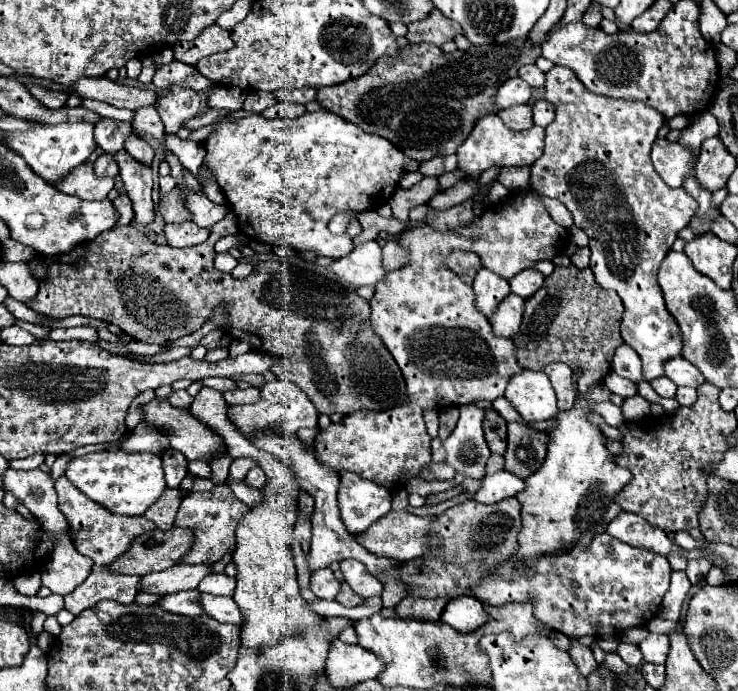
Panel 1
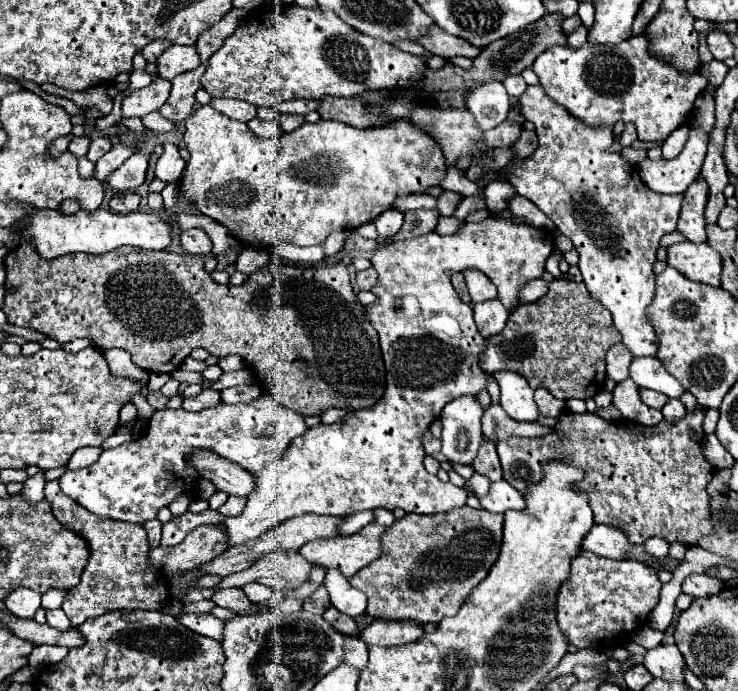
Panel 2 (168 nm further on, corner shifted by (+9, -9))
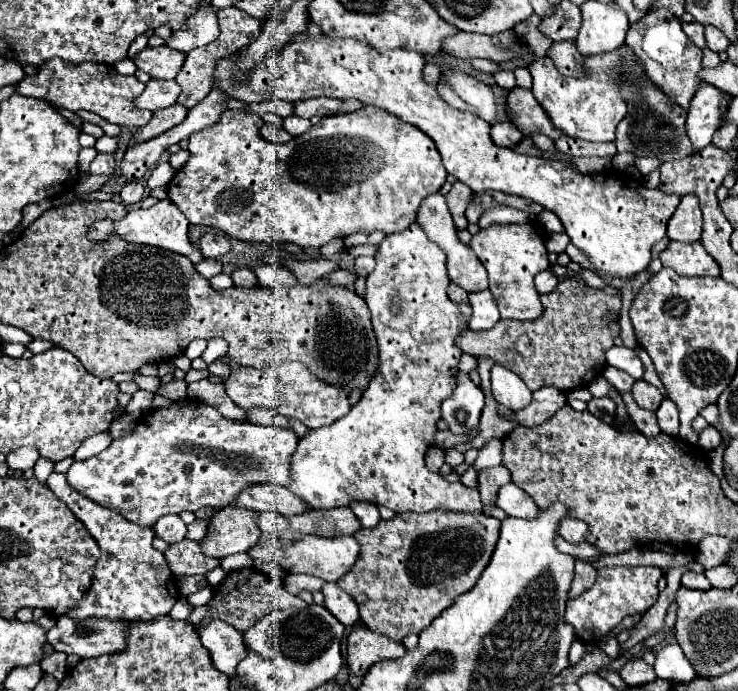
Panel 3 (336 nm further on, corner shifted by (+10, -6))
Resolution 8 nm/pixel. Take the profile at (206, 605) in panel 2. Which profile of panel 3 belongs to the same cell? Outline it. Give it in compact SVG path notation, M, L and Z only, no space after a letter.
M179 598L177 604L171 608L169 616L171 616L173 620L187 620L191 612L193 612L193 606L187 602L187 598Z

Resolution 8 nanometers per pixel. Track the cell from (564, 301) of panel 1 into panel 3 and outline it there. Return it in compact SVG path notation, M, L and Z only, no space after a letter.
M565 278L557 284L557 288L551 294L541 296L543 304L543 316L535 320L499 320L491 330L465 330L457 346L465 352L471 354L473 358L493 358L495 364L509 368L515 372L531 390L539 390L543 386L553 386L559 388L561 392L571 392L575 388L587 388L597 376L603 374L605 370L605 352L609 346L615 344L615 338L621 334L619 320L609 320L609 314L619 314L621 310L621 294L613 286L605 288L589 288L577 278Z

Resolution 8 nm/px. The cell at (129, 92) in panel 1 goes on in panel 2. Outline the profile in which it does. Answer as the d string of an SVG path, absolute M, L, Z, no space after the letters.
M156 79L148 87L132 91L122 101L122 115L124 117L144 117L152 111L158 111L170 97L170 87L172 87L170 81Z

